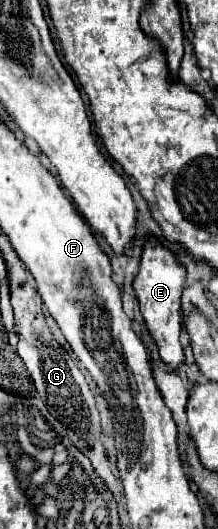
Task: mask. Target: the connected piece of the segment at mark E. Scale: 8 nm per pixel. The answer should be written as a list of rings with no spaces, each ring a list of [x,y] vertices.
[[[149,237],[143,249],[139,275],[133,281],[133,291],[139,301],[141,317],[147,325],[149,335],[159,347],[159,355],[165,365],[171,369],[179,369],[183,363],[183,347],[179,343],[181,335],[181,295],[185,287],[185,267],[177,261],[177,255],[165,249],[157,237]]]

